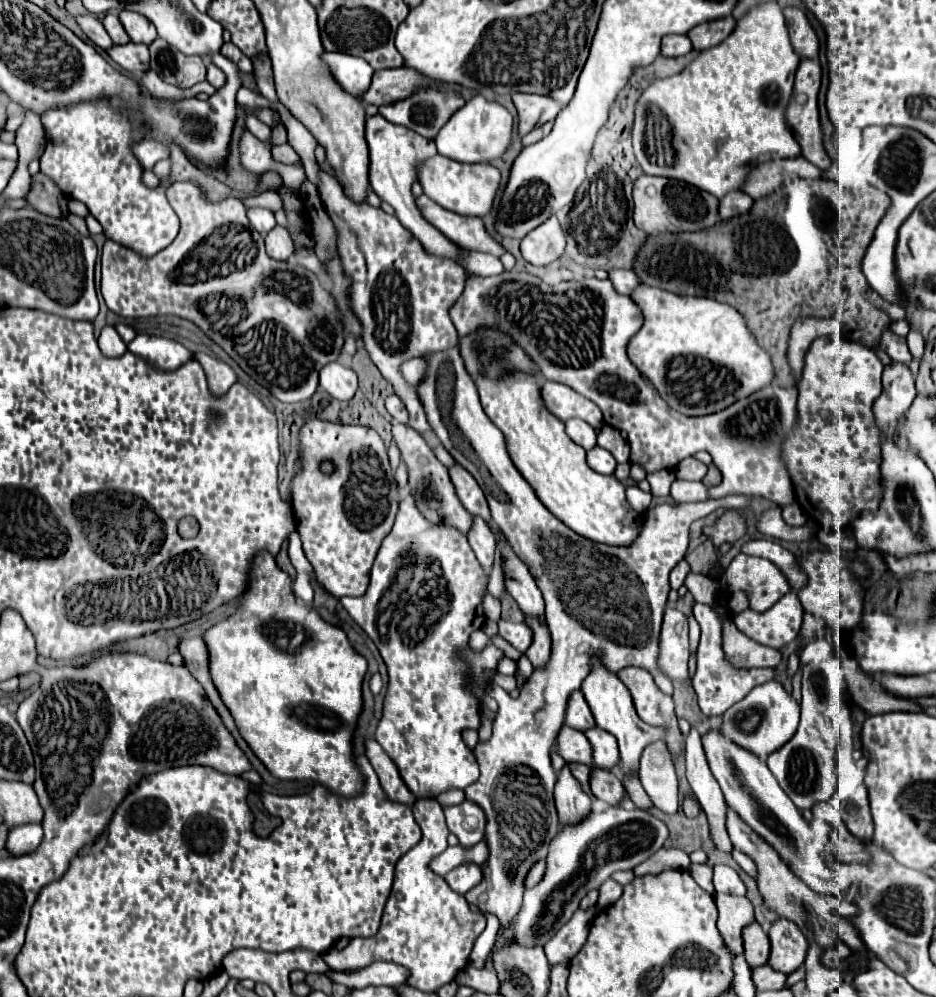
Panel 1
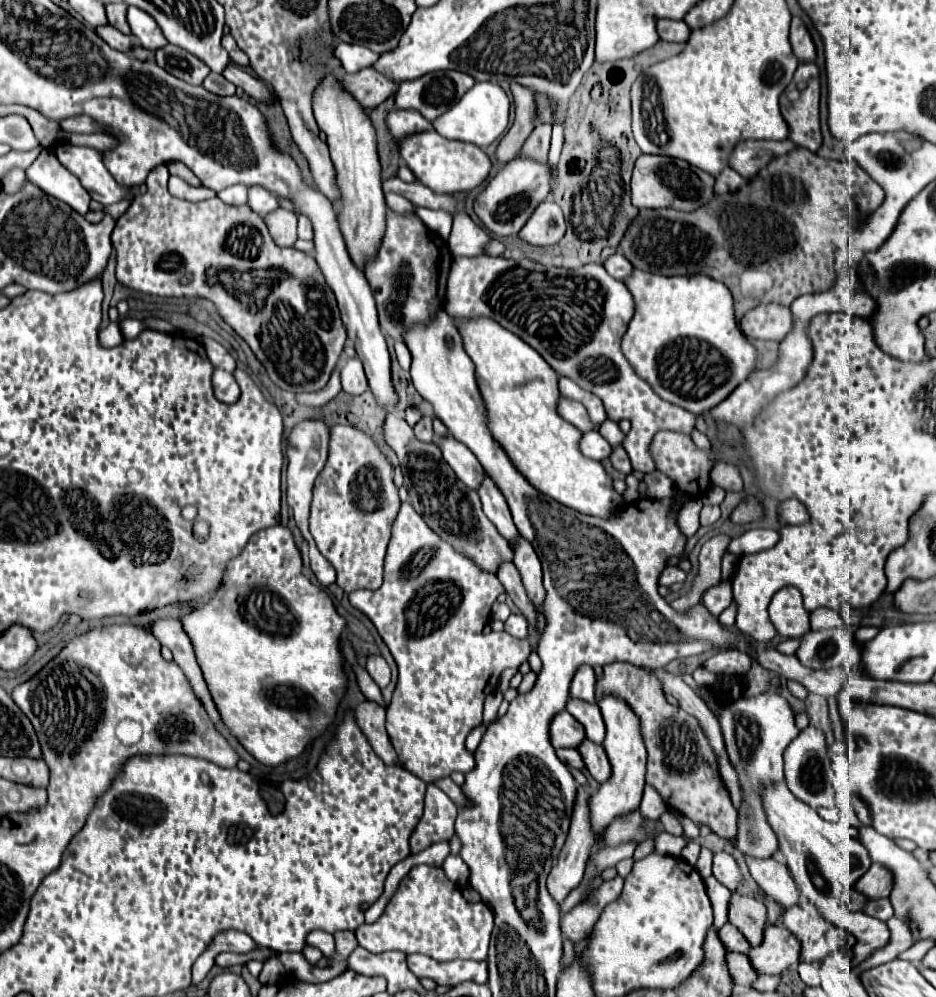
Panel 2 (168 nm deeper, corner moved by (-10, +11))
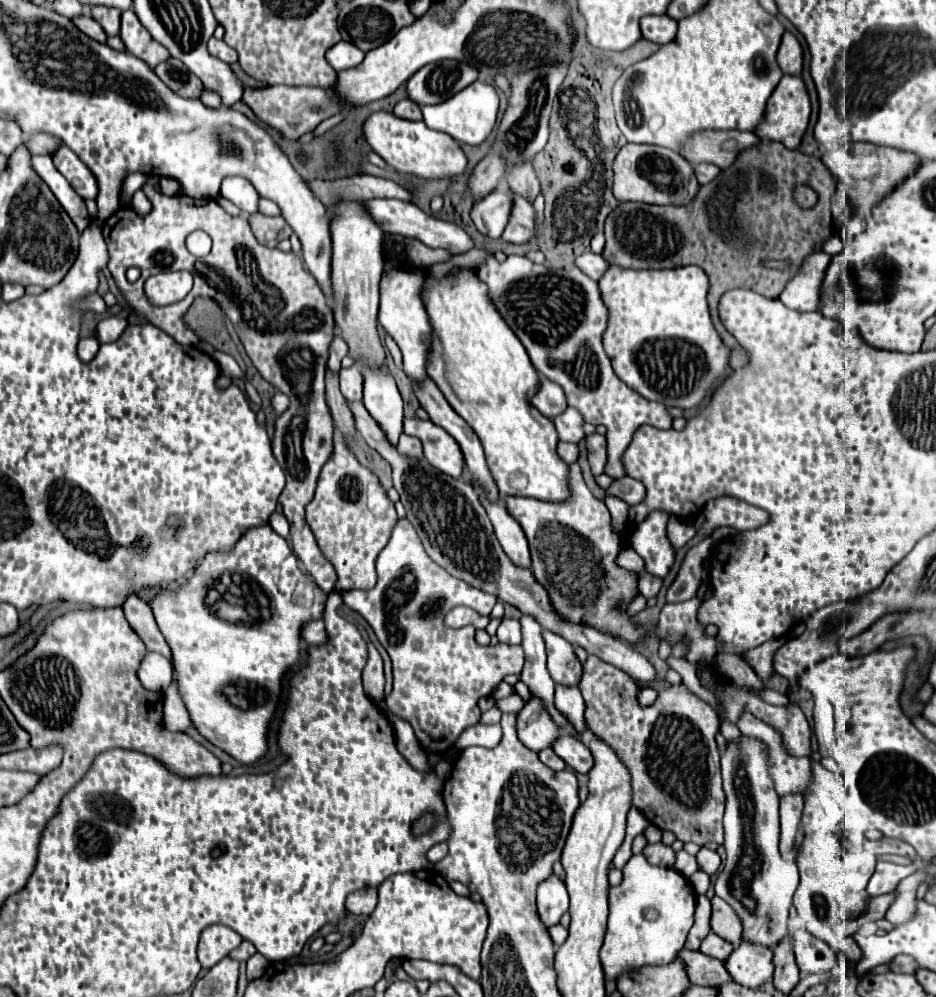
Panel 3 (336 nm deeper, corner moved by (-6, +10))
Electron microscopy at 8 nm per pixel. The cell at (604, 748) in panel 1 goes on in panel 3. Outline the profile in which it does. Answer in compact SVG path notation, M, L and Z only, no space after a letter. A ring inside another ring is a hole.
M556 684L556 708L562 714L568 714L570 722L576 726L580 734L586 732L586 718L584 718L584 700L576 686L562 686Z

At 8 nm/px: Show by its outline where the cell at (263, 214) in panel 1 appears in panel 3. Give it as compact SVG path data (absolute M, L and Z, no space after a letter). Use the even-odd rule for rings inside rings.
M226 176L222 182L222 188L220 188L220 196L230 200L232 204L236 204L244 214L256 212L258 198L260 198L258 192L254 190L254 186L242 176Z

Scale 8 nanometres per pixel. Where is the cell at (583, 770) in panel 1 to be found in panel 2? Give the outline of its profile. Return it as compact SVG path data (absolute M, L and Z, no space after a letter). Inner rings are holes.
M556 749L558 753L558 757L560 757L560 761L564 761L566 765L570 765L570 767L576 767L576 769L580 769L580 771L584 771L586 769L586 765L584 765L584 759L582 759L582 755L578 753L578 749Z

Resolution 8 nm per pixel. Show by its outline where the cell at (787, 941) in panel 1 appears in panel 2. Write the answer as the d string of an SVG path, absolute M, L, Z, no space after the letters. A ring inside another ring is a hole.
M768 925L760 947L750 949L750 961L760 973L778 975L800 961L800 939L784 925Z

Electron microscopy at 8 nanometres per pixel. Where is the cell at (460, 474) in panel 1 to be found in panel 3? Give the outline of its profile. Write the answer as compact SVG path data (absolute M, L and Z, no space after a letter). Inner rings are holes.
M410 418L404 420L404 434L416 436L424 446L424 456L436 470L460 478L464 470L464 456L456 440L442 430L440 426L432 424L430 420Z

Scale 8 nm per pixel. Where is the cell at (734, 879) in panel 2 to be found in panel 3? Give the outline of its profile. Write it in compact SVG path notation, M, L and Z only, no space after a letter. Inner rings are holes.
M700 848L700 852L696 854L696 860L698 860L698 868L708 876L714 876L720 866L720 856L708 848Z

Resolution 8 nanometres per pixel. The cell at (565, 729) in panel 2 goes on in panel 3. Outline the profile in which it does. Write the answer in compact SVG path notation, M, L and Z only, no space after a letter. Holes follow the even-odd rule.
M532 698L516 718L516 732L518 740L534 752L540 752L542 748L552 746L556 736L560 736L560 730L556 730L552 718L548 718L548 712Z

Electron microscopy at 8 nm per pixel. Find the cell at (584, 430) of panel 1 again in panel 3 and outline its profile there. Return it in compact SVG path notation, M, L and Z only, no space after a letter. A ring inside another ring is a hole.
M548 378L540 380L538 390L532 396L532 406L538 408L546 418L554 418L556 414L562 414L568 408L564 390L556 382L550 382Z

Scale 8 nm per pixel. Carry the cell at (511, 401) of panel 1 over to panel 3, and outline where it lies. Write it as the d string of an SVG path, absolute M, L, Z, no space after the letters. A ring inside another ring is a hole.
M456 268L448 270L440 280L426 276L422 302L432 326L426 374L436 382L450 406L470 424L470 428L480 438L488 470L494 478L494 484L498 486L500 496L530 496L552 502L568 498L568 464L556 458L556 428L552 426L552 420L542 416L530 404L532 394L536 394L540 376L536 374L532 362L528 362L528 354L522 342L508 328L508 324L492 304L488 286L480 282L472 270Z

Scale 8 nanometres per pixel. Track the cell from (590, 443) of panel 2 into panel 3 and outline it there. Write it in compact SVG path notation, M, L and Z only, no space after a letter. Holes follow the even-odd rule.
M558 442L556 454L558 454L566 464L572 464L572 462L576 462L576 460L578 460L580 450L578 450L578 444L576 444L576 446L572 446L572 444L568 444L568 442Z

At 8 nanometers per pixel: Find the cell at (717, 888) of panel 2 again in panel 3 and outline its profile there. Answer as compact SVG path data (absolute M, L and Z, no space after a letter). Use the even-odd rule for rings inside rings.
M696 870L690 876L690 882L692 882L692 886L694 886L696 892L706 892L710 888L710 876L706 876L702 870Z

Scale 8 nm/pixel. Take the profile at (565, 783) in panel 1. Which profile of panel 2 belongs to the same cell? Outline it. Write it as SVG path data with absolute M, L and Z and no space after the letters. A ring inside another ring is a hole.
M578 785L578 791L576 791L576 803L574 803L574 811L572 811L572 821L570 821L570 833L568 833L568 839L560 851L560 857L558 857L558 865L550 871L548 875L548 891L550 895L562 903L566 899L566 895L582 881L582 875L584 875L584 867L586 867L586 861L592 853L592 843L594 843L594 837L592 837L592 817L590 817L590 797L592 793L588 791L590 787L588 785Z

